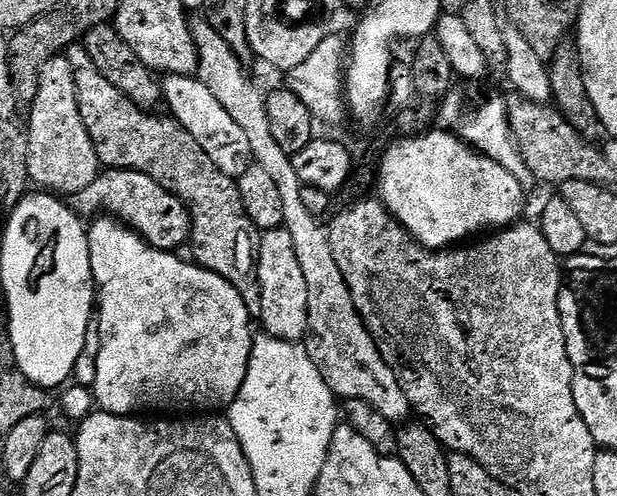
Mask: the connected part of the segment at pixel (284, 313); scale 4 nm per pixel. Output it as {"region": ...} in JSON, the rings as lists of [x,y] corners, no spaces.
{"region":[[[270,229],[259,238],[256,274],[262,291],[262,311],[258,321],[264,324],[263,332],[280,340],[303,342],[308,336],[308,292],[298,254],[294,251],[294,239],[288,229]]]}

